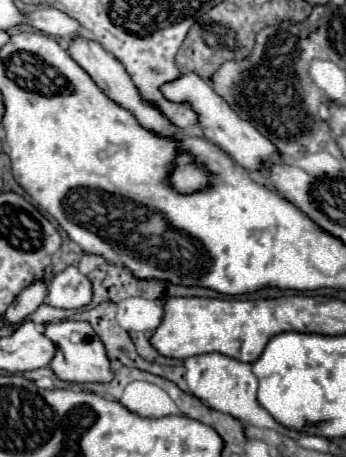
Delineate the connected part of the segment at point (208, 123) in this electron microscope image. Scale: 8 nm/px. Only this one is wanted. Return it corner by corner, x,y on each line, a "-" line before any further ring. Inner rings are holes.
183,72
179,78
163,84
161,94
165,96
165,100
177,102
177,104
191,104
191,110
199,116
199,126
201,126
205,138
209,142
213,142
215,146
219,146
223,152
227,152
239,166
257,170
259,162
277,154
271,140
267,140
251,122
239,118
237,112
195,72

